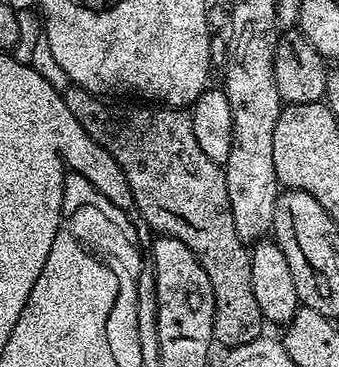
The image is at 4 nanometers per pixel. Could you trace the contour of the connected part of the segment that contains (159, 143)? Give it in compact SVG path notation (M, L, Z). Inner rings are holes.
M69 87L63 93L67 107L75 119L119 163L127 183L131 187L133 204L143 215L154 234L174 237L179 243L187 243L187 247L199 259L199 267L207 271L207 279L211 279L211 291L215 299L213 312L213 339L218 346L225 345L226 350L243 347L243 343L251 343L262 336L263 318L259 311L259 302L255 299L255 291L251 287L250 250L246 242L239 239L235 231L235 219L231 215L231 199L227 195L225 170L222 166L207 159L203 155L199 142L195 139L195 127L192 116L181 107L149 107L144 109L137 105L134 109L116 109L113 105L104 105L85 89Z

